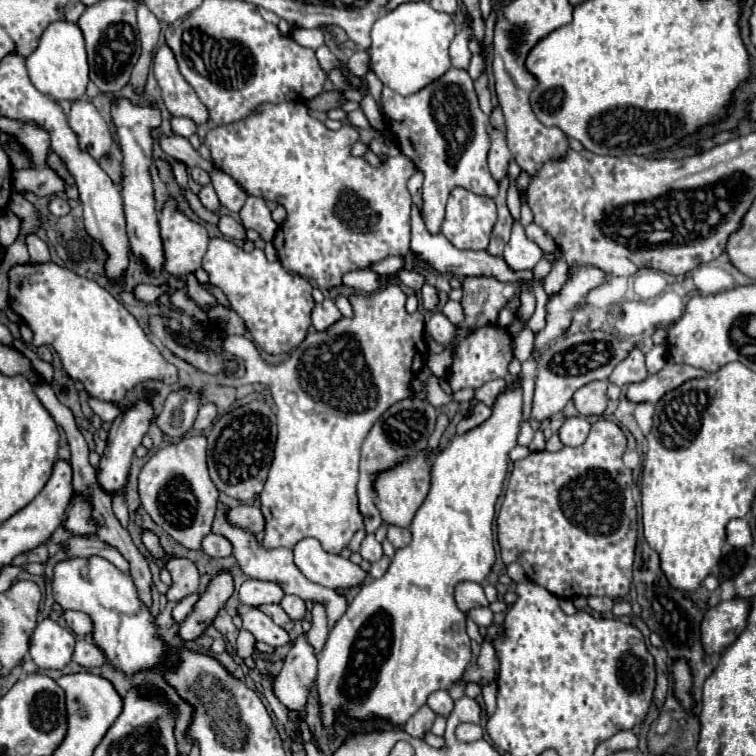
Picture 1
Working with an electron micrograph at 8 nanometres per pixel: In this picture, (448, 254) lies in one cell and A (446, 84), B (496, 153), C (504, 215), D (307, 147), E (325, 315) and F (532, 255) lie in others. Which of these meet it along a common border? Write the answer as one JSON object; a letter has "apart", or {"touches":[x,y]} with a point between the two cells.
{"A":{"touches":[425,224]},"B":"apart","C":{"touches":[492,254]},"D":{"touches":[410,228]},"E":"apart","F":{"touches":[513,268]}}

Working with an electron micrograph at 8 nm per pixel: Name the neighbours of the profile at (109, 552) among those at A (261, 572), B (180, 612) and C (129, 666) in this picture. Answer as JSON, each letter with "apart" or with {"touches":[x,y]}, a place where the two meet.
{"A":"apart","B":"apart","C":{"touches":[103,558]}}

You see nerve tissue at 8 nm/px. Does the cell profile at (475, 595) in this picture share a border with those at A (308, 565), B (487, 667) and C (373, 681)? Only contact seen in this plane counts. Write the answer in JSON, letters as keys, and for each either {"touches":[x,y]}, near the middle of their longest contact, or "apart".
{"A":"apart","B":"apart","C":{"touches":[455,589]}}

